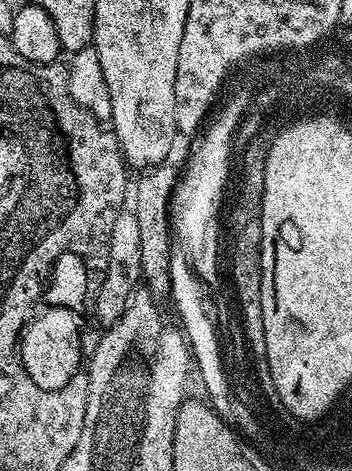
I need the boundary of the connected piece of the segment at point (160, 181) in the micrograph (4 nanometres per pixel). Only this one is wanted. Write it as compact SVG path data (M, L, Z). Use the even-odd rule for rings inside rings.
M161 165L143 172L140 180L135 180L136 204L134 210L138 217L138 229L142 252L140 278L147 292L157 301L168 301L172 297L170 285L170 257L174 246L172 224L168 218L168 205L172 201L172 191L176 188L177 168Z

